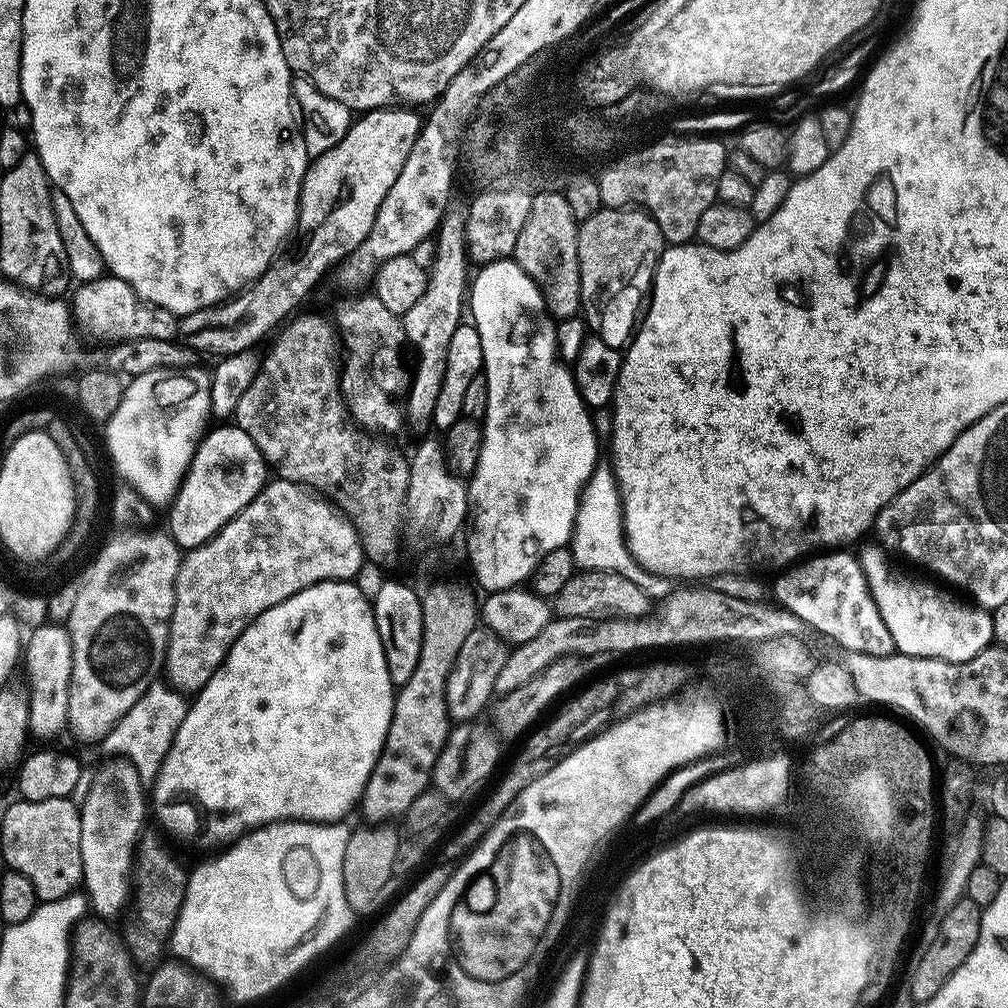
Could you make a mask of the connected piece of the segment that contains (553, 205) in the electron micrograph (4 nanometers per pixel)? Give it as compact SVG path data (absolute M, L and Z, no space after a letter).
M563 191L540 192L532 196L526 226L518 240L514 259L522 271L538 286L549 316L557 321L577 315L580 303L580 267L578 266L578 234L580 224L570 210Z

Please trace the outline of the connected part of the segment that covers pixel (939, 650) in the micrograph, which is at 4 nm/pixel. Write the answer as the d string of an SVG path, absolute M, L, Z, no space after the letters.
M880 548L866 549L859 553L858 559L864 567L864 577L878 606L878 614L882 614L882 622L886 622L886 630L890 630L899 655L929 656L961 664L993 643L993 613L989 609L951 596L949 589L939 583L919 580L895 568Z

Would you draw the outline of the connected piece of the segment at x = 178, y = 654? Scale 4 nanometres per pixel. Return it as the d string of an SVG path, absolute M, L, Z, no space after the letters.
M279 478L265 483L261 492L233 520L226 522L220 532L181 559L176 601L172 619L168 621L168 650L164 654L163 667L163 671L168 672L167 683L177 692L195 694L202 691L228 657L232 643L244 633L248 624L270 610L270 606L278 606L278 602L286 602L286 598L296 592L323 580L348 582L359 574L360 563L366 560L359 534L339 508L327 499L311 496L306 489Z

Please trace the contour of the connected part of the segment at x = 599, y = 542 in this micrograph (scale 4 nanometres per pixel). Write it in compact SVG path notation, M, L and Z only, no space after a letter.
M608 466L593 468L590 478L580 493L580 505L576 511L576 521L572 527L570 541L572 557L580 570L591 570L601 574L619 574L634 582L649 598L664 598L669 595L669 577L655 576L647 572L632 556L624 534L624 513L620 503L620 490L616 487L616 477Z

